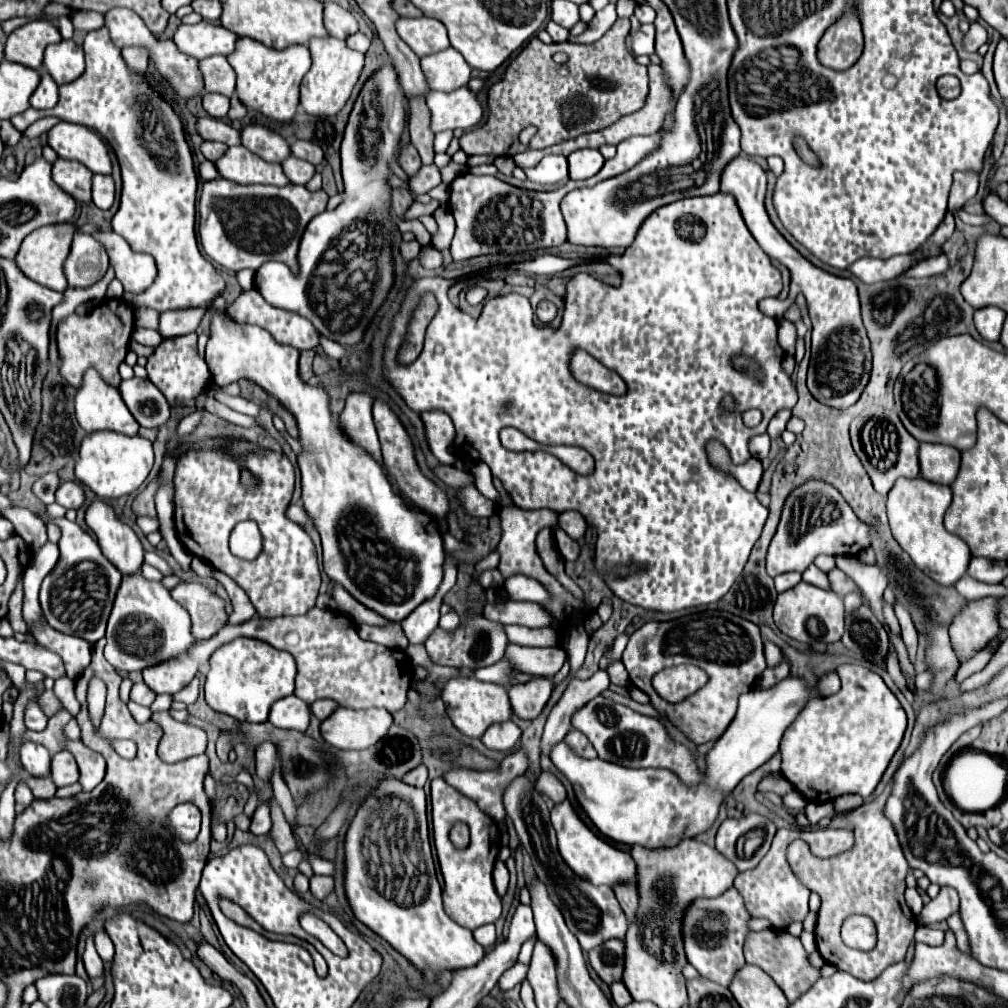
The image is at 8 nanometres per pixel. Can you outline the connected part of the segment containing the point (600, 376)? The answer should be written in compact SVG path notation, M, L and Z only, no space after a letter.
M577 351L573 355L571 371L577 381L581 381L597 391L611 393L611 395L623 395L627 391L625 381L615 371L609 371L607 367L603 367L597 359L593 359L585 351Z

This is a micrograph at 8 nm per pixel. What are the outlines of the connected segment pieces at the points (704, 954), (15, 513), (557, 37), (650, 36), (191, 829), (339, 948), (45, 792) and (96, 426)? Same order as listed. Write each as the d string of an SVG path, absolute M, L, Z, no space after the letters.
M733 887L717 899L697 899L687 909L683 919L685 953L687 953L687 961L699 971L701 977L715 981L719 985L731 983L737 969L745 965L743 943L745 943L745 935L749 933L747 929L749 919L751 917L743 905L743 899Z
M5 509L3 517L7 517L15 533L21 535L33 549L39 549L43 543L47 543L47 531L45 531L45 521L41 521L37 515L33 515L29 509Z
M547 21L547 25L545 25L545 31L551 35L551 39L553 39L555 43L567 41L567 37L569 37L569 31L567 31L567 29L563 29L561 25L553 23L553 21Z
M641 25L631 37L633 53L635 55L651 55L655 51L653 39L655 39L655 27L653 25Z
M181 803L169 813L171 827L177 831L177 835L191 843L196 839L201 827L201 811L193 803Z
M303 915L303 917L301 917L301 927L303 927L309 935L317 937L317 939L319 939L331 953L341 955L341 957L347 955L347 947L345 947L345 943L343 943L343 941L333 933L333 929L331 929L325 921L321 921L319 917Z
M29 777L27 785L31 787L31 791L37 799L51 799L51 797L55 797L55 791L57 791L51 777L37 777L37 779Z
M95 369L85 371L85 381L77 389L75 419L87 433L107 429L107 431L117 431L117 433L123 433L123 435L135 435L139 431L139 425L137 425L137 421L133 421L133 415L129 413L127 405L123 403L121 395L119 395L119 389L105 383Z

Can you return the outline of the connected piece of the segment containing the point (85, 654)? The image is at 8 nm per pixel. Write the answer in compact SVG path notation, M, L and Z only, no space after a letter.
M41 619L41 625L29 625L29 633L37 637L37 643L45 645L51 651L57 651L63 657L69 679L79 677L91 663L91 645L85 639L57 633L57 629L49 627L45 619Z

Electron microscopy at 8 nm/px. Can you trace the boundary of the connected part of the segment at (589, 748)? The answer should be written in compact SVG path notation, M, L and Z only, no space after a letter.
M571 729L571 731L565 735L563 741L569 743L571 749L573 749L573 753L577 753L579 757L585 757L585 759L595 759L595 757L597 757L597 751L595 751L593 745L589 743L589 739L587 739L583 733L575 731L575 729Z

